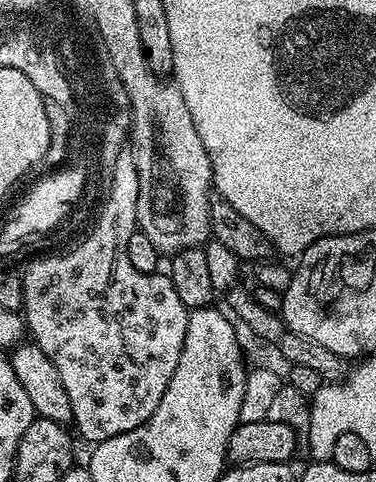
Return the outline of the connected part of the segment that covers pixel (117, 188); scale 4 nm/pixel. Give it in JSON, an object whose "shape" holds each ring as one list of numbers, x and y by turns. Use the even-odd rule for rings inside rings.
{"shape":[[123,152,122,162,118,162,118,174,114,174,114,187,110,194,110,206,97,211,98,223,94,226,94,231,79,244,75,250,70,250,67,254,50,254,47,258,38,258,35,262,30,262,26,270,21,271,22,287,24,288,24,300,22,301,21,313,29,337,35,346,38,346,56,364,56,372,60,372,60,381,64,383,64,392,68,392,68,400,72,404,72,426,77,437,89,444,97,444,108,440,112,436,120,436,140,424,144,424,156,412,156,404,160,404,160,396,164,396,164,388,168,388,168,380,172,380,172,372,176,372,176,364,180,364,180,352,184,348,184,336,188,328,189,313,184,304,180,304,180,296,176,296,176,288,172,280,165,273,155,272,145,274,136,272,132,268,132,260,128,260,128,240,136,233,138,217,134,206,134,194,138,194,138,182,134,182,136,175,136,164,133,153]]}

